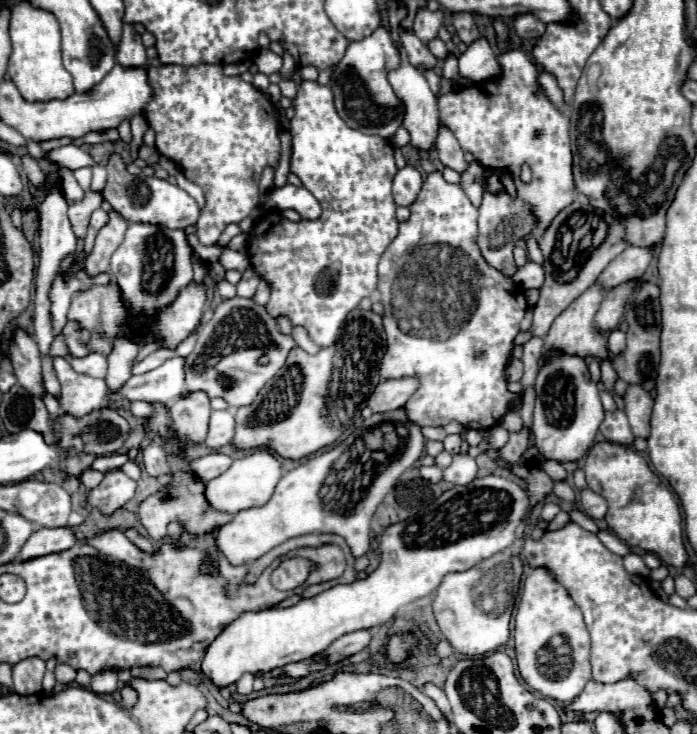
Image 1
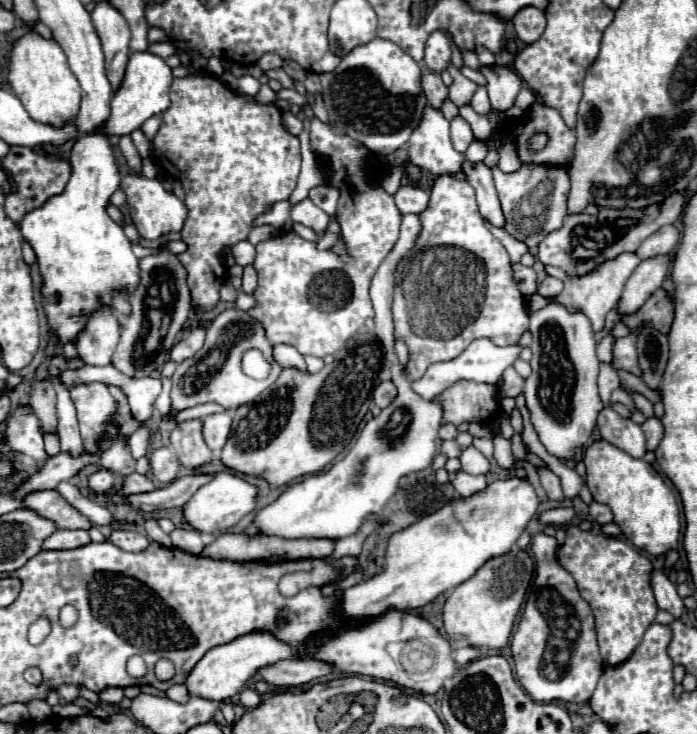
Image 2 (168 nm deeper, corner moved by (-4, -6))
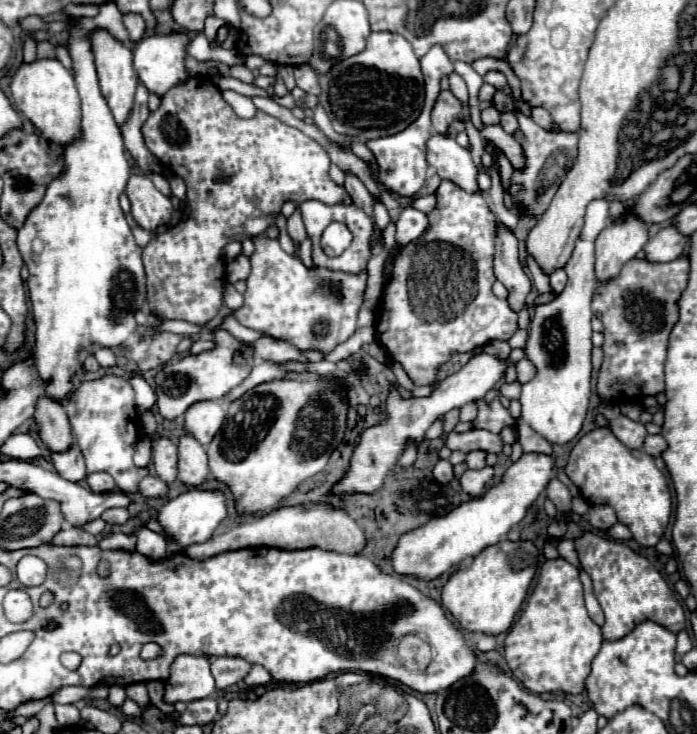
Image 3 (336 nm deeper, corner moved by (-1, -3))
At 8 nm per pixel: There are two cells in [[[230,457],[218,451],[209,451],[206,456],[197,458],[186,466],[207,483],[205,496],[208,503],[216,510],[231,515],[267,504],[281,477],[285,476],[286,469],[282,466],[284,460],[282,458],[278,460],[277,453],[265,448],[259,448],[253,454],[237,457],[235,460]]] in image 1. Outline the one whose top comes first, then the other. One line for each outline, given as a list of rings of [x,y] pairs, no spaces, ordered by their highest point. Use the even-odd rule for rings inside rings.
[[[259,448],[253,454],[244,457],[237,457],[226,472],[207,483],[206,500],[216,510],[228,512],[231,515],[236,515],[248,508],[264,506],[270,501],[278,482],[286,473],[286,469],[282,466],[284,460],[282,458],[278,460],[278,457],[277,453],[265,448]]]
[[[209,451],[209,453],[206,453],[206,456],[189,462],[186,467],[197,476],[200,476],[200,479],[204,480],[204,482],[208,483],[230,468],[230,465],[234,462],[230,457],[218,451]]]

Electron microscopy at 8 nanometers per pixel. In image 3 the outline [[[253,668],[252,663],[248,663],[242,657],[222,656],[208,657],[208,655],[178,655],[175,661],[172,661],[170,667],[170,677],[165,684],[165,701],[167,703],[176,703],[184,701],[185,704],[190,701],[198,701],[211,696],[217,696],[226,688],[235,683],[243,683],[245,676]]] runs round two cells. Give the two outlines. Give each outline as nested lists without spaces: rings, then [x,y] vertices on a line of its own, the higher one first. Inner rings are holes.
[[[178,655],[164,684],[165,701],[172,704],[178,701],[187,704],[219,693],[212,673],[212,657],[208,655]]]
[[[222,656],[212,658],[212,673],[216,680],[219,692],[233,686],[235,683],[243,683],[245,676],[253,668],[242,657]]]

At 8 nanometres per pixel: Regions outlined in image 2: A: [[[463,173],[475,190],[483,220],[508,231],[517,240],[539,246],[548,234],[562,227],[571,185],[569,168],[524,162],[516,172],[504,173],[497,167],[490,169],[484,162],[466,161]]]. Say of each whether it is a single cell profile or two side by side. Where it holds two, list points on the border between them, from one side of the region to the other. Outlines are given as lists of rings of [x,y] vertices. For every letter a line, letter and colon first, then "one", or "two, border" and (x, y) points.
A: two, border (491, 169), (492, 181), (504, 216), (503, 228)

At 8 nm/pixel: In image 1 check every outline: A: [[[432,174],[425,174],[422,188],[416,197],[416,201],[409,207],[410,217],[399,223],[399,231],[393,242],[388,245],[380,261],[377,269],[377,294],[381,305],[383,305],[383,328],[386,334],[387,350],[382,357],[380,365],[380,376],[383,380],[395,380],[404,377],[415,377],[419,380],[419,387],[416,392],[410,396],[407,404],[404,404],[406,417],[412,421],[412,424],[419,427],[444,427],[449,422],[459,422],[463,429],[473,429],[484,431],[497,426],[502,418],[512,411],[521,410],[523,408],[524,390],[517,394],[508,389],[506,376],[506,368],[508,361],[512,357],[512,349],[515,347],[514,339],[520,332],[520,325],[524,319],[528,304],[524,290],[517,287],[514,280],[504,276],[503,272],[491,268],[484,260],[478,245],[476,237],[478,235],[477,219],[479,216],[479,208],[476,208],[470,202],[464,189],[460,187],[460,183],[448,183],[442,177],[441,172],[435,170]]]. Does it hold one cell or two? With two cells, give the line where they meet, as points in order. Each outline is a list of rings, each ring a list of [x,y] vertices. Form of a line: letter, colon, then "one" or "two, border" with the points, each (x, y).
A: one

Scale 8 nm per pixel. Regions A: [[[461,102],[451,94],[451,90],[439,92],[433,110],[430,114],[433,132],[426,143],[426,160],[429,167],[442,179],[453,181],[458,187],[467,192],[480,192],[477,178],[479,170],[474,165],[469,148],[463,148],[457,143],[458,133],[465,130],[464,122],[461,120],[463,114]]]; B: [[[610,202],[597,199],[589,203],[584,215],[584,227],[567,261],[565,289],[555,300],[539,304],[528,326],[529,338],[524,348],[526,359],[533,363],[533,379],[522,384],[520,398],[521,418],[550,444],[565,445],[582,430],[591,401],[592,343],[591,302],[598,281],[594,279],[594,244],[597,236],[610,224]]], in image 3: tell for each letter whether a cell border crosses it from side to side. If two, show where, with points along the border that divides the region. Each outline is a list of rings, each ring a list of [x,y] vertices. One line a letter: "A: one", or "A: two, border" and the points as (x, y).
A: two, border (460, 119), (454, 120), (443, 133), (434, 132)
B: one

